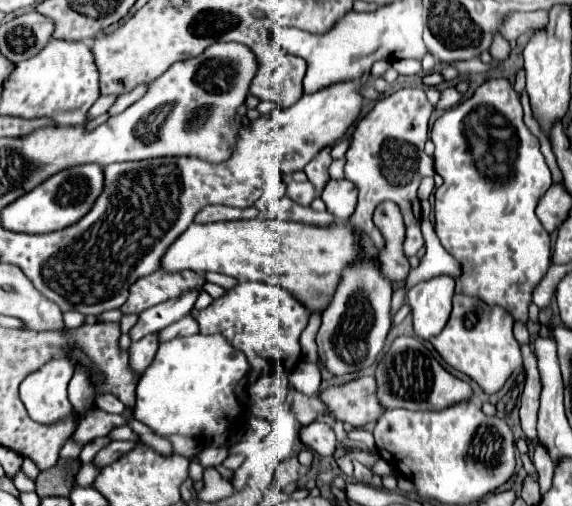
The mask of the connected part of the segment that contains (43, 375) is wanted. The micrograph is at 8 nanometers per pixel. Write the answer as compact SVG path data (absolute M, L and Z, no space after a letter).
M50 360L20 384L20 398L32 420L52 424L74 412L66 388L74 374L70 360Z

